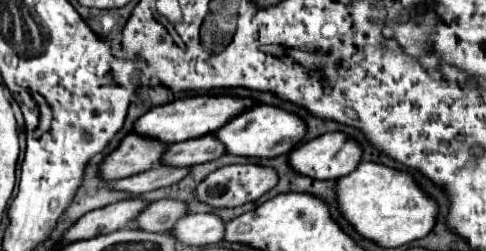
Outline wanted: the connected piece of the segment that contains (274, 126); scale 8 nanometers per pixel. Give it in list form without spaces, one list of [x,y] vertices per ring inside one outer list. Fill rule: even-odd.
[[[254,105],[246,109],[238,117],[234,117],[228,125],[216,131],[216,137],[226,145],[226,153],[242,155],[242,157],[278,157],[282,153],[292,151],[298,143],[302,143],[308,127],[294,111],[286,111],[274,105]]]

